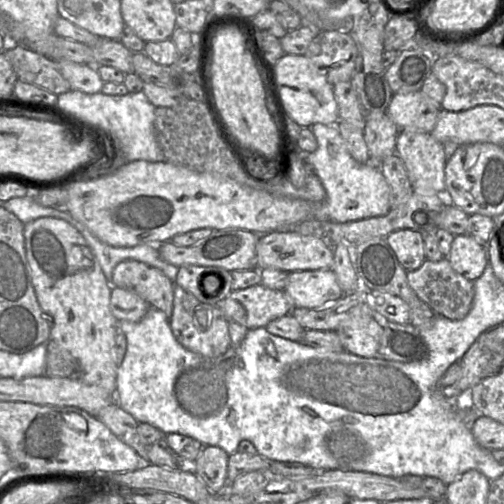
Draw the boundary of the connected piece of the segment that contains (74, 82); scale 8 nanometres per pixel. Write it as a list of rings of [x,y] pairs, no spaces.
[[[55,60],[62,76],[70,84],[70,90],[88,94],[101,92],[104,81],[94,65],[78,64],[66,60]]]

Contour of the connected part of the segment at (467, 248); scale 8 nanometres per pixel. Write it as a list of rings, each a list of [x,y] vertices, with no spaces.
[[[469,234],[456,235],[447,259],[457,273],[474,281],[482,275],[488,264],[486,244]]]

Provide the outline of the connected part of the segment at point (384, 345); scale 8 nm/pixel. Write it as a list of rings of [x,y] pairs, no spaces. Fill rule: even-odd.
[[[387,321],[383,327],[377,357],[407,363],[422,360],[427,354],[427,345],[417,327],[411,323]]]

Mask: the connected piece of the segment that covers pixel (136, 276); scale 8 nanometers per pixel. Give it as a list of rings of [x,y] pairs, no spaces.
[[[125,260],[113,270],[111,285],[136,293],[151,307],[163,311],[168,320],[173,312],[174,285],[160,269],[135,260]]]

